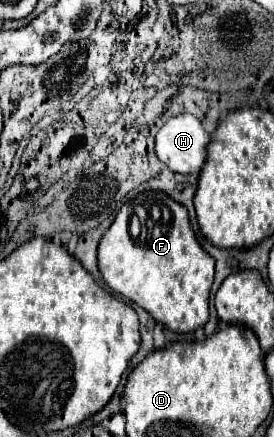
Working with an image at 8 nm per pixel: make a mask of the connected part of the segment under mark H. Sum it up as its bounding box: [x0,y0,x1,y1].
[156,115,210,173]

